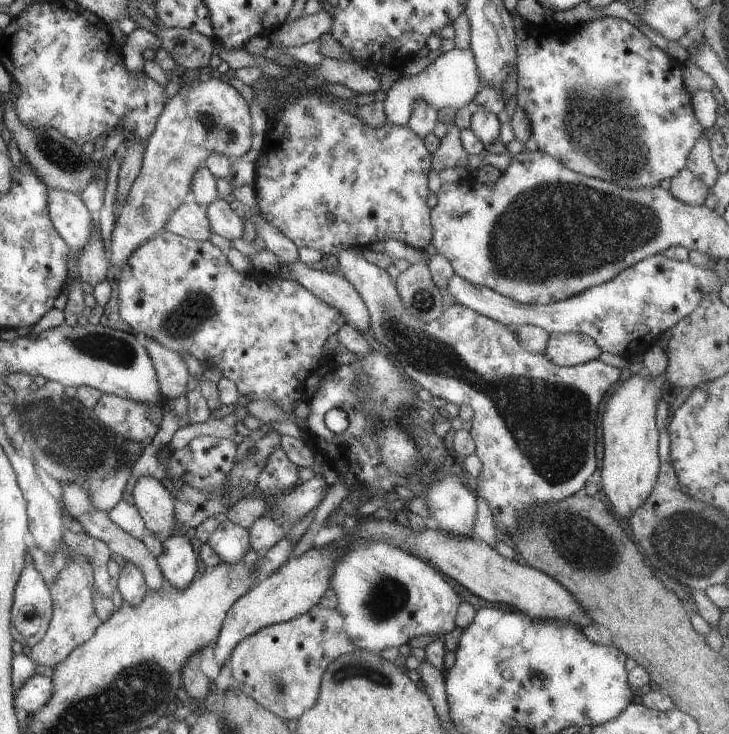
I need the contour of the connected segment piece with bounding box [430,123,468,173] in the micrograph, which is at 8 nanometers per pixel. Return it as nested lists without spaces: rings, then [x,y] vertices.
[[[455,124],[447,126],[439,147],[430,155],[430,170],[438,173],[445,168],[458,166],[467,170],[467,153],[461,146],[460,129]]]

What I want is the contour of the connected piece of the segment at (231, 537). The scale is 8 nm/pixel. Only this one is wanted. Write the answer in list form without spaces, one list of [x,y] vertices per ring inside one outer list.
[[[227,519],[215,526],[209,534],[207,544],[217,554],[221,563],[233,564],[250,549],[247,529],[241,528]]]

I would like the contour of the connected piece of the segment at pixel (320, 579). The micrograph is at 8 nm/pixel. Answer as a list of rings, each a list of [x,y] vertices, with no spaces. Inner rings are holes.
[[[328,546],[310,548],[300,556],[285,561],[275,572],[237,598],[227,611],[221,630],[215,638],[213,658],[217,666],[221,668],[223,664],[227,664],[232,648],[249,634],[257,632],[259,628],[291,620],[317,605],[317,601],[329,587],[329,576],[337,556],[337,550],[331,550]]]

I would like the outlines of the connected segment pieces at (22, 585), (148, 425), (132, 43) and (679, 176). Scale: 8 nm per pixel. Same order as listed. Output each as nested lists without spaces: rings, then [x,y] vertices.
[[[26,554],[23,570],[17,579],[15,590],[12,596],[10,608],[10,630],[15,642],[22,646],[33,646],[43,638],[49,620],[52,615],[52,600],[48,586],[45,586],[43,578],[35,570],[31,557]]]
[[[102,393],[92,410],[105,428],[116,432],[120,439],[139,444],[141,448],[153,440],[163,416],[161,404],[135,402],[111,393]]]
[[[136,26],[129,34],[125,35],[125,43],[120,47],[122,63],[125,64],[125,70],[129,72],[142,72],[143,62],[141,54],[147,48],[156,51],[161,47],[159,38],[153,32],[147,32],[141,27]]]
[[[686,166],[670,178],[668,190],[677,200],[689,205],[703,205],[709,189]]]

